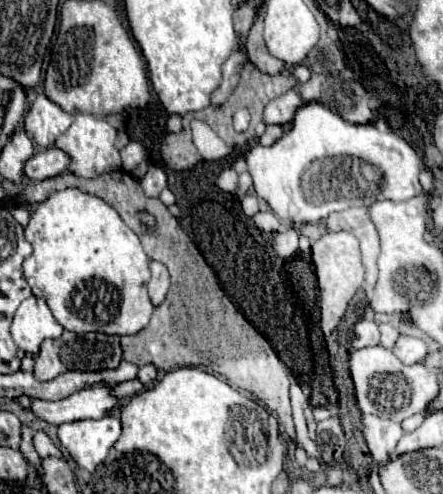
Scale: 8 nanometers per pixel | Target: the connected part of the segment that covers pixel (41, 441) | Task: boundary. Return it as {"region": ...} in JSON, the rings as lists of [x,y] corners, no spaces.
{"region":[[[38,430],[38,432],[34,434],[34,446],[36,446],[36,450],[38,450],[38,454],[40,454],[42,458],[48,458],[48,456],[62,458],[60,448],[56,448],[56,446],[52,444],[52,440],[48,438],[48,434],[42,432],[42,430]]]}

